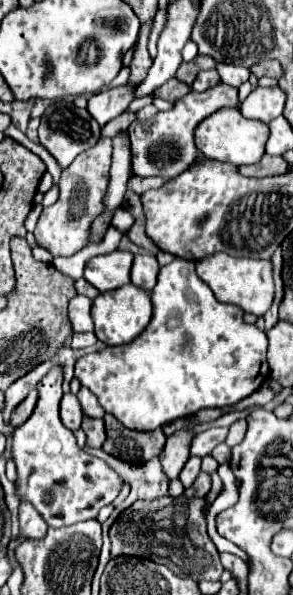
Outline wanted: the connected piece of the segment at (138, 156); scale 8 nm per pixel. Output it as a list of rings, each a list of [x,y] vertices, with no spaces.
[[[221,82],[215,88],[209,88],[201,94],[189,92],[187,96],[177,100],[169,112],[159,112],[151,120],[135,120],[129,126],[129,138],[133,150],[133,174],[179,176],[181,172],[185,172],[199,156],[199,150],[193,140],[197,124],[207,116],[211,116],[213,112],[217,112],[219,108],[229,108],[229,106],[237,106],[237,88]]]

